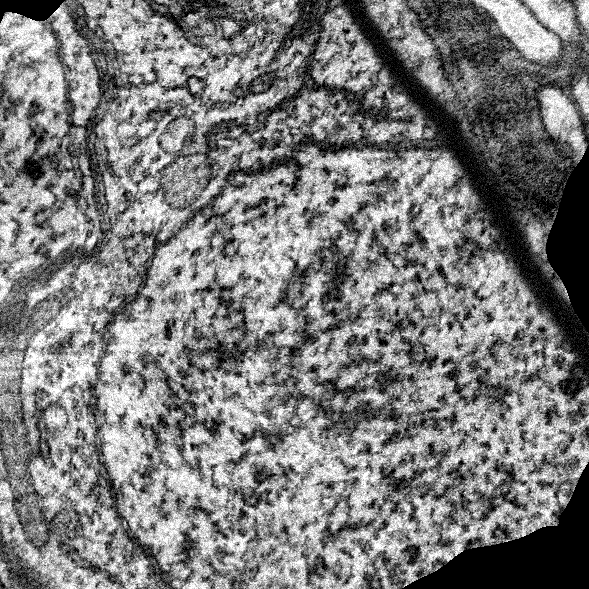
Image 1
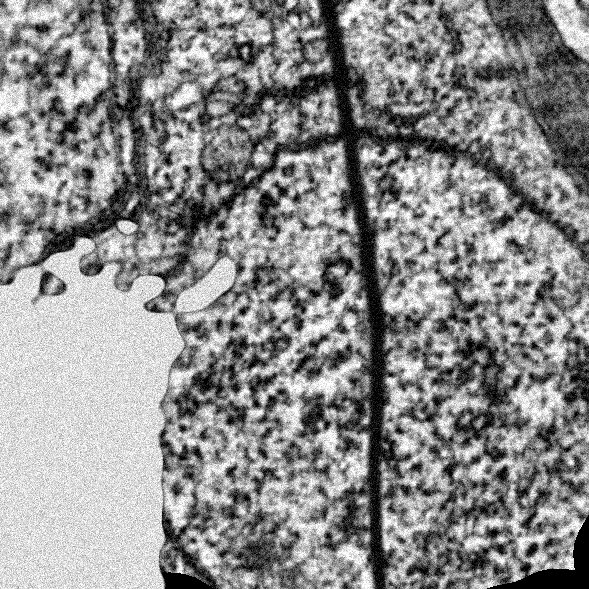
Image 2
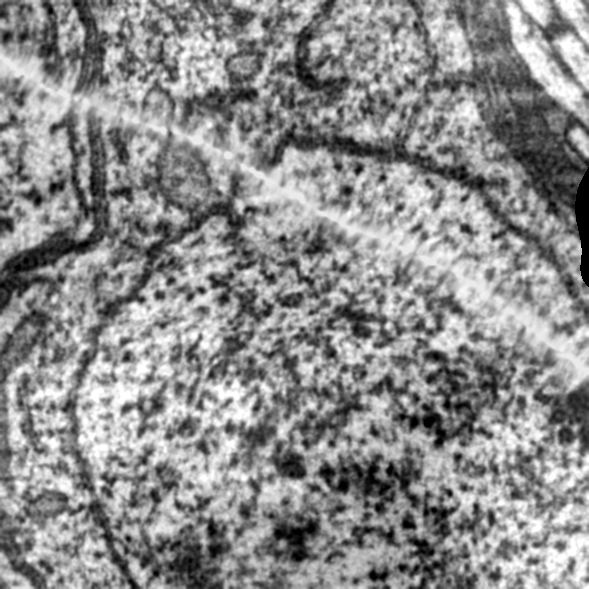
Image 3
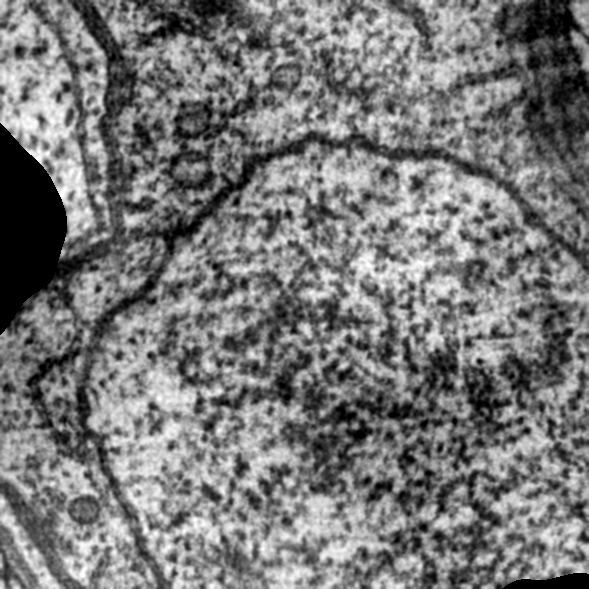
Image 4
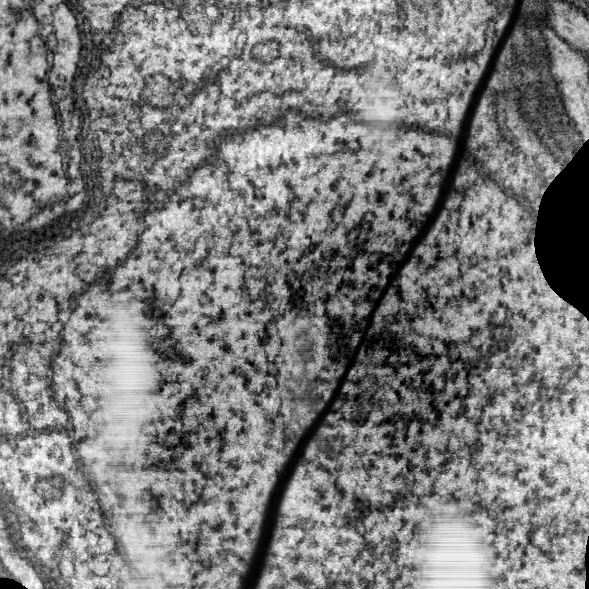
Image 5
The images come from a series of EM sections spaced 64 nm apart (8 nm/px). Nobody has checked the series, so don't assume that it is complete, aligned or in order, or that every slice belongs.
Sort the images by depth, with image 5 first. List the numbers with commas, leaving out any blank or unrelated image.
5, 4, 3, 2, 1

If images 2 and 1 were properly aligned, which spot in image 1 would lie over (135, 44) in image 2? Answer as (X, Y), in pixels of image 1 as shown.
(87, 81)

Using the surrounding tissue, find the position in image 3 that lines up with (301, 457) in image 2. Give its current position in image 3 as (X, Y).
(242, 485)

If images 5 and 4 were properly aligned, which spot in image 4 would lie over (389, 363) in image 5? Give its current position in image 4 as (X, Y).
(445, 387)

